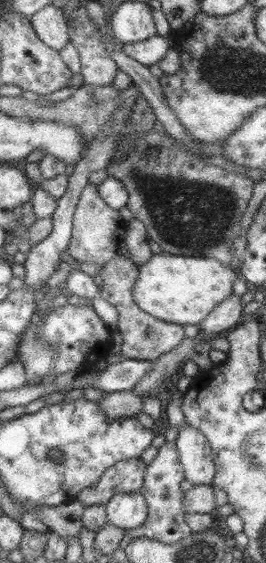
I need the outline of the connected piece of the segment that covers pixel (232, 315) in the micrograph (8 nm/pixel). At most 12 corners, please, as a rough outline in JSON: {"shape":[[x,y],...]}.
{"shape":[[231,293],[197,325],[197,336],[230,331],[243,305]]}

